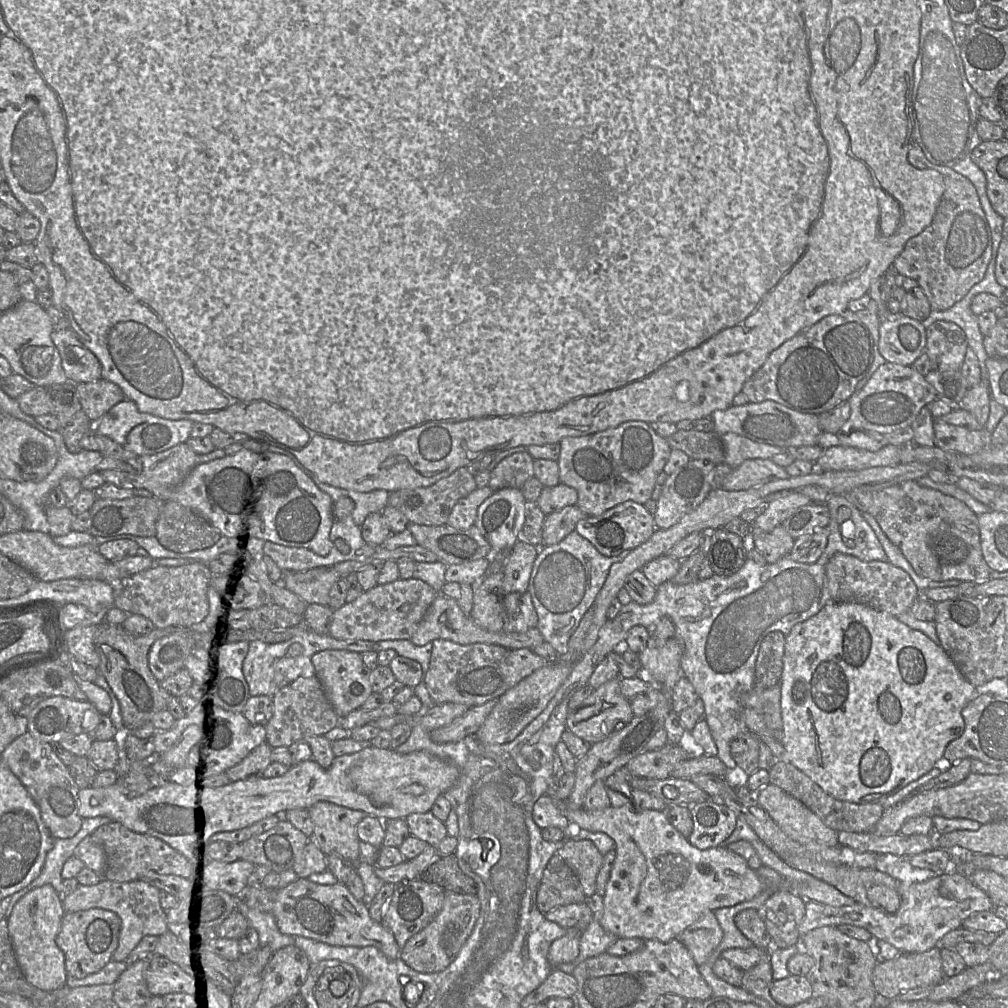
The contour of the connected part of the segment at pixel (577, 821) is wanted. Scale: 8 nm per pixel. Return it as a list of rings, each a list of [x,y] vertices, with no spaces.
[[[567,802],[559,804],[571,826],[604,833],[615,842],[616,858],[604,896],[599,900],[598,921],[605,931],[617,938],[669,942],[678,938],[687,926],[697,921],[705,912],[751,900],[764,889],[764,883],[743,857],[723,846],[705,850],[696,848],[670,823],[664,811],[638,811],[613,806],[590,811],[571,808]]]

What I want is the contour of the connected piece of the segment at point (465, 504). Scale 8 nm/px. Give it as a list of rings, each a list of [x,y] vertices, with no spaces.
[[[488,486],[477,487],[469,495],[456,503],[448,517],[446,525],[456,529],[468,529],[474,525],[479,506],[493,492]]]

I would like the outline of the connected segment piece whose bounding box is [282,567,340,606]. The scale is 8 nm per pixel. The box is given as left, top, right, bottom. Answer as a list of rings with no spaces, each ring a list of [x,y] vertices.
[[[329,567],[319,577],[309,581],[296,579],[297,572],[285,572],[282,585],[297,594],[307,604],[329,605],[329,592],[333,584],[340,579],[337,572]]]

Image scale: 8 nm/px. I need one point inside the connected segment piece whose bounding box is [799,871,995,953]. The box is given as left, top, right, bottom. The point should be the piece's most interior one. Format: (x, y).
(929, 909)

